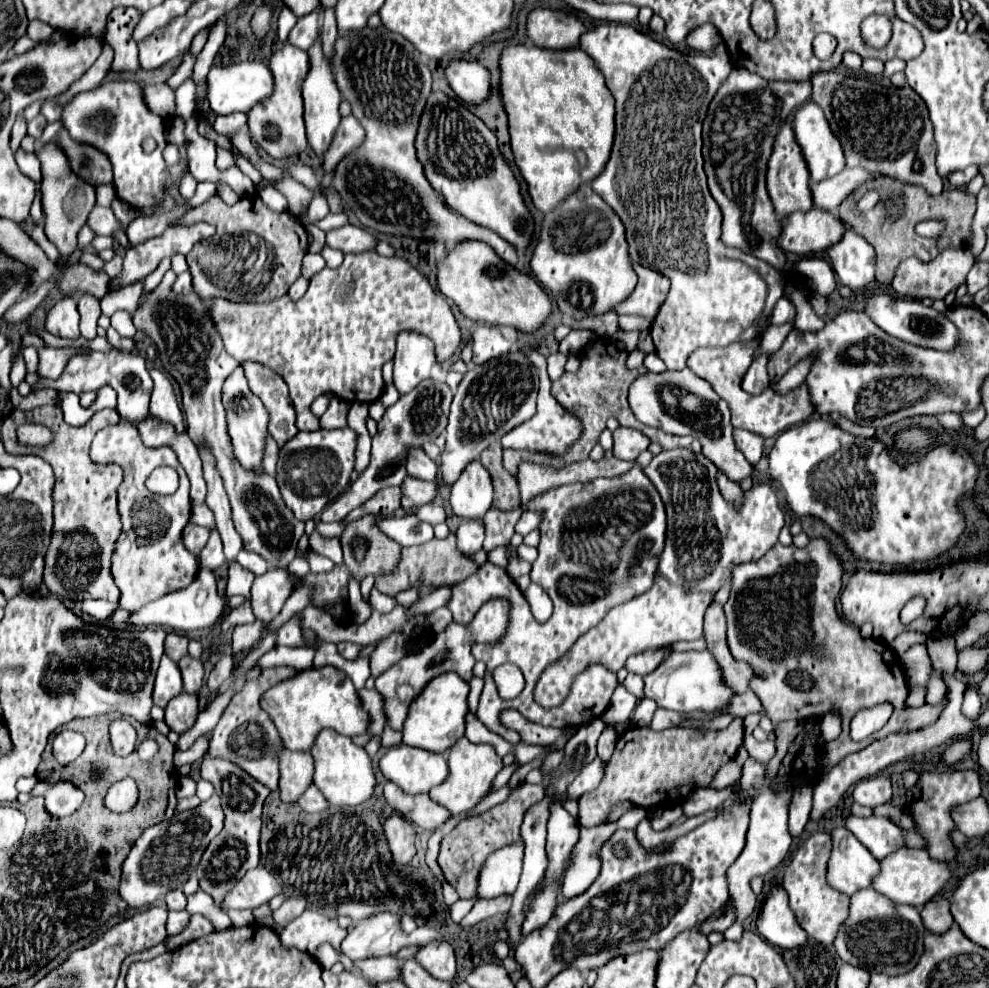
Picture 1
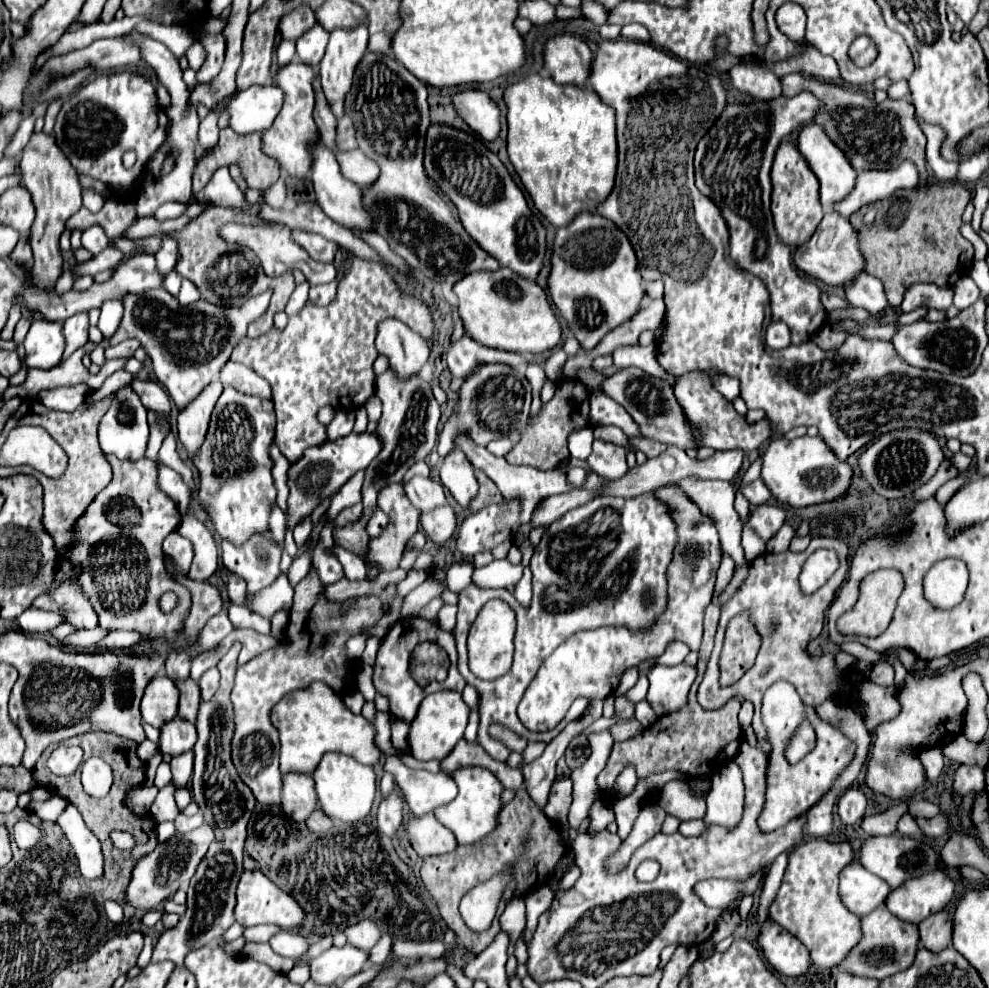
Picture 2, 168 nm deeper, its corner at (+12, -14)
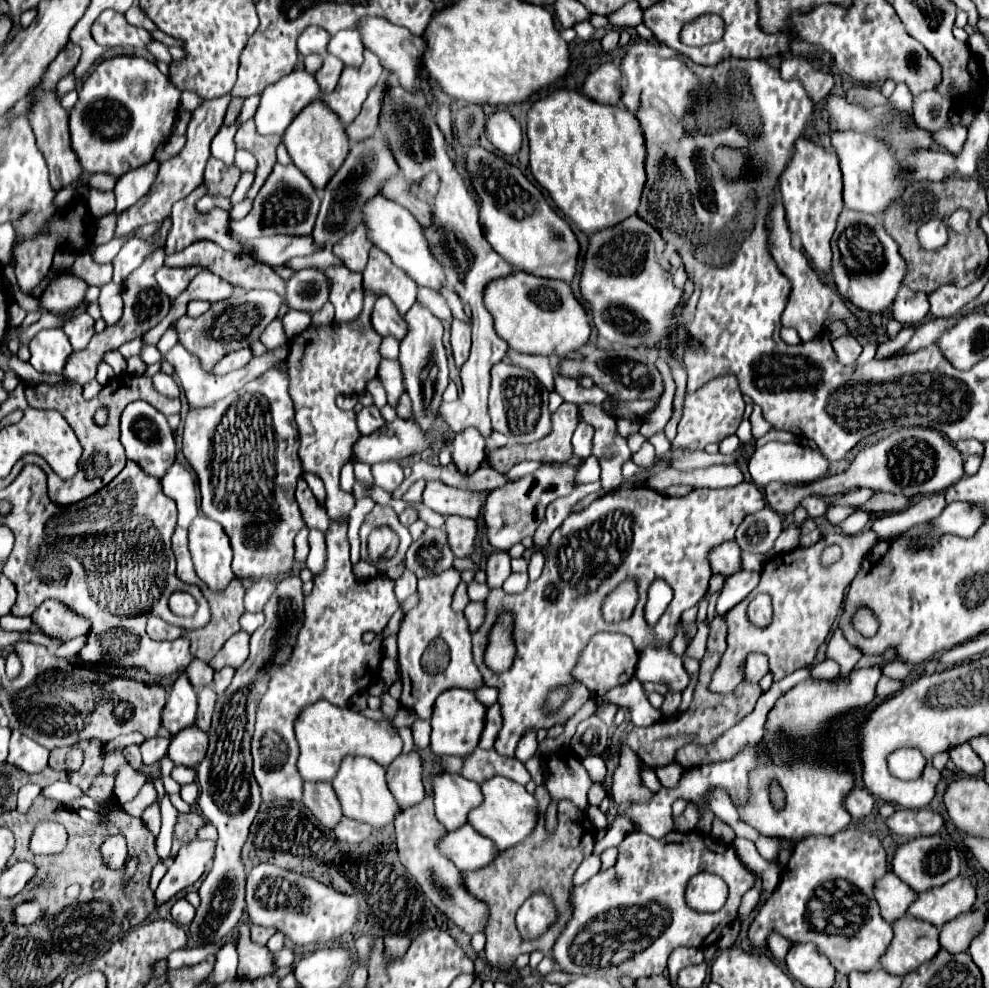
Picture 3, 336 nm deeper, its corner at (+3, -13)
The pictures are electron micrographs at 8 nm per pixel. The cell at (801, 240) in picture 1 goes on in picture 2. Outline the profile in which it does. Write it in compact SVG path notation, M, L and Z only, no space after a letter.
M827 211L811 241L803 247L797 247L795 265L807 275L833 287L847 287L849 283L853 283L857 275L865 271L865 261L859 249L859 233L849 223L849 217L843 217L837 211Z

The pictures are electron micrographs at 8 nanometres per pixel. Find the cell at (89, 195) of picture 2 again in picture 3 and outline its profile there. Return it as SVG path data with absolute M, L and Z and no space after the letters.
M94 174L89 181L89 187L101 191L111 191L114 189L116 180L117 178L110 174Z

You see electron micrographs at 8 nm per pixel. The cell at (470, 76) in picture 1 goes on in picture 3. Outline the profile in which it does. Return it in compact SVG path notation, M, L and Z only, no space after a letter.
M508 110L492 112L486 118L486 138L504 154L514 154L522 144L522 128Z

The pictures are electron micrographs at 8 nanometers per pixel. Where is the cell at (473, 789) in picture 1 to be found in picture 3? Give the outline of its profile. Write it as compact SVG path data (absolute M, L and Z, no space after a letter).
M492 776L480 784L484 802L476 806L476 810L470 810L468 814L468 824L478 834L488 836L496 844L498 850L506 850L518 842L522 842L534 828L536 824L536 800L532 794L526 792L524 786L520 786L514 780L508 780L504 776Z

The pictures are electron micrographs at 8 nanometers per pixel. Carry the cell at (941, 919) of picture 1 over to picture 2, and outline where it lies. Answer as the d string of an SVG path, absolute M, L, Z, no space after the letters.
M939 911L931 917L927 917L919 925L919 933L921 933L921 945L923 947L927 947L933 953L943 951L951 943L951 935L953 935L951 913Z

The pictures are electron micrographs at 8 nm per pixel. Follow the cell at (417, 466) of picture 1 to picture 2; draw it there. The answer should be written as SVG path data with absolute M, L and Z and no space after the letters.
M413 477L405 485L405 493L411 499L413 507L417 507L421 513L447 505L447 495L445 495L443 485L433 481L431 477Z

